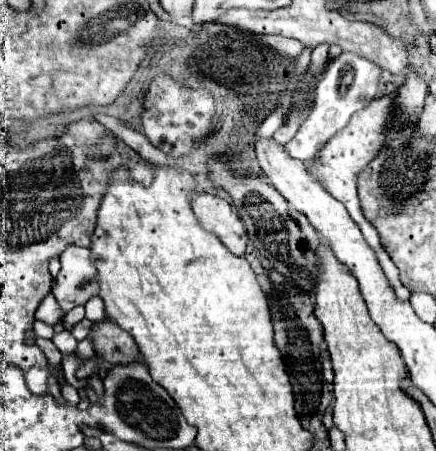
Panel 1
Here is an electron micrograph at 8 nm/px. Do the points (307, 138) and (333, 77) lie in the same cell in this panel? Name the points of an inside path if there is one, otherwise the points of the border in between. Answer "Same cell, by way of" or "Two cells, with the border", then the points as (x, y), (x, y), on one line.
Same cell, by way of (324, 107)

